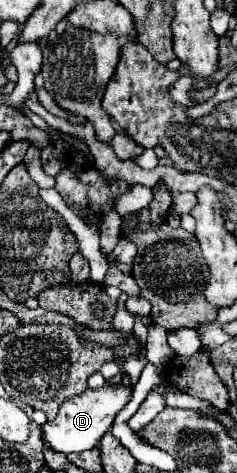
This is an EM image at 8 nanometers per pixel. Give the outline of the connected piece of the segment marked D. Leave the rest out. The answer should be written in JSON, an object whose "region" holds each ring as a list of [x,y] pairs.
{"region":[[[121,385],[121,387],[103,387],[99,391],[91,391],[85,389],[81,395],[75,395],[71,399],[67,399],[61,407],[59,413],[53,421],[47,421],[41,425],[41,437],[43,443],[57,451],[57,453],[81,453],[87,449],[97,447],[99,439],[109,431],[115,415],[127,405],[127,401],[131,399],[131,387],[129,385]]]}

